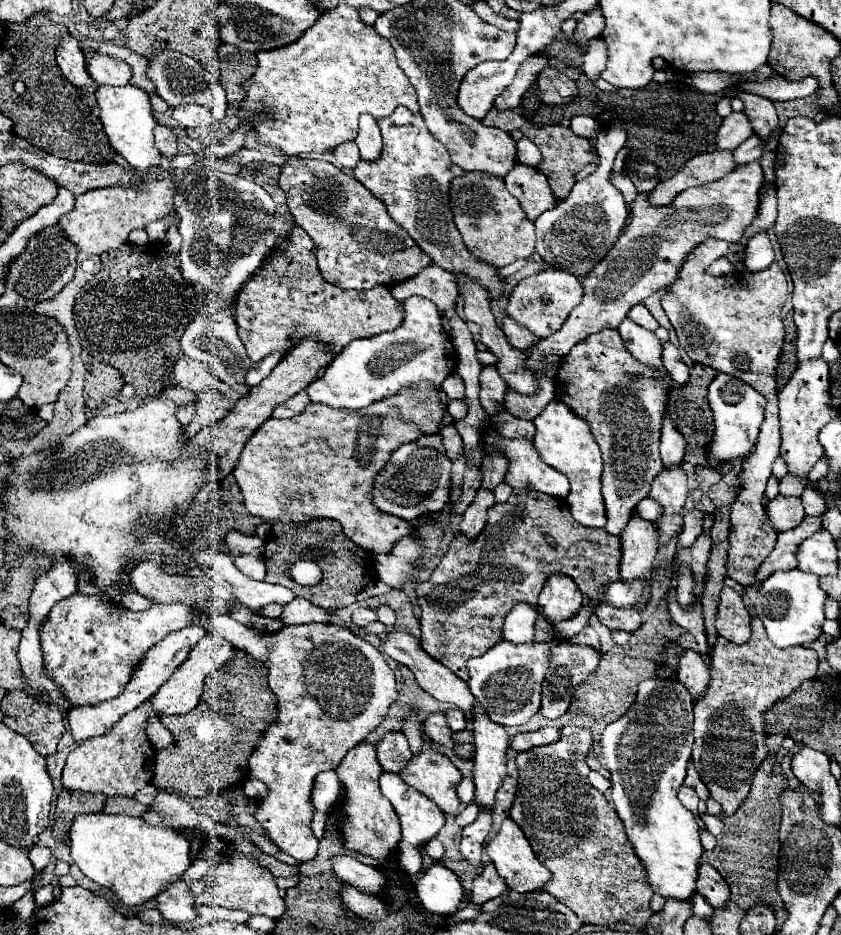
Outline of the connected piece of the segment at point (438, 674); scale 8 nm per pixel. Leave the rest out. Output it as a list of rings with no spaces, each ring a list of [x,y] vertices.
[[[401,628],[397,632],[389,632],[387,638],[383,638],[383,644],[381,644],[381,650],[391,656],[393,660],[397,660],[399,664],[407,666],[413,674],[415,674],[415,680],[417,684],[429,692],[433,698],[437,698],[439,702],[449,702],[449,704],[455,704],[457,710],[461,710],[465,714],[467,720],[473,720],[473,708],[475,708],[475,698],[473,694],[469,692],[469,688],[465,686],[465,682],[461,678],[457,678],[451,670],[445,670],[445,666],[441,666],[439,662],[433,662],[433,658],[429,658],[429,654],[425,654],[425,650],[419,646],[417,638],[409,634],[407,628]]]

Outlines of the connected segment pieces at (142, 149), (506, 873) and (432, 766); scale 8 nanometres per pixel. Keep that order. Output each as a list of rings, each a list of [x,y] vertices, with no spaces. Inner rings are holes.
[[[127,84],[121,88],[115,86],[99,86],[97,90],[97,104],[99,104],[99,120],[103,124],[103,130],[109,138],[109,144],[113,146],[113,150],[125,158],[125,162],[129,162],[135,168],[147,170],[153,166],[161,164],[161,154],[159,150],[153,146],[153,128],[157,124],[153,110],[151,110],[151,102],[149,96]]]
[[[507,818],[501,826],[501,830],[497,832],[497,836],[487,844],[487,854],[491,858],[491,862],[495,864],[499,876],[505,880],[505,884],[515,890],[515,892],[535,892],[535,890],[543,890],[543,886],[547,884],[547,880],[551,878],[551,872],[537,860],[537,856],[531,850],[531,844],[527,842],[527,838],[523,836],[521,828],[517,824],[513,824],[511,818]]]
[[[423,748],[421,754],[413,756],[409,766],[399,774],[405,782],[409,782],[409,786],[433,800],[445,814],[457,814],[457,784],[463,776],[447,756]]]

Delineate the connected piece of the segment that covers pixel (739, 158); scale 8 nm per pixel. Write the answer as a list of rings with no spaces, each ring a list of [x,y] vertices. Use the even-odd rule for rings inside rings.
[[[753,134],[751,138],[747,138],[737,150],[733,150],[733,160],[739,164],[745,164],[745,162],[751,162],[751,160],[759,160],[761,154],[765,150],[761,150],[761,142],[757,142],[757,136]]]

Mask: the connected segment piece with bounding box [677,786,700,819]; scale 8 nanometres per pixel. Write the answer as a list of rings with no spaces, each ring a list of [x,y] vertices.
[[[683,786],[683,788],[679,790],[677,798],[685,804],[685,808],[687,808],[687,810],[691,810],[696,819],[700,818],[697,812],[697,802],[699,802],[700,799],[697,798],[697,794],[695,794],[695,790],[693,790],[693,788]]]

